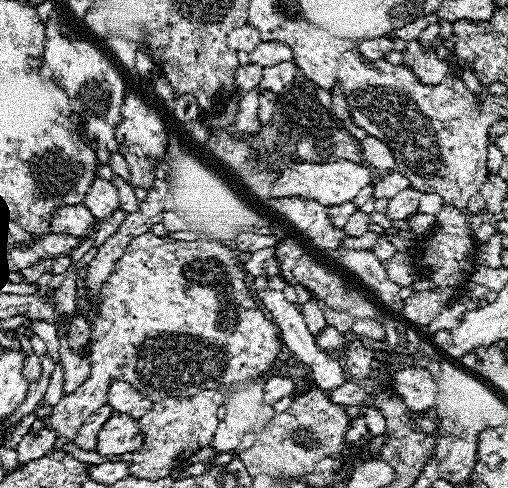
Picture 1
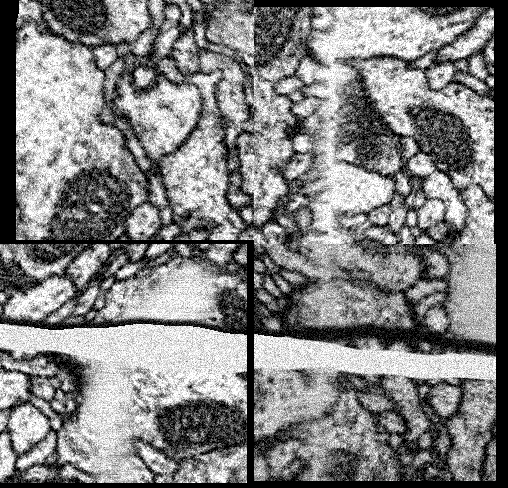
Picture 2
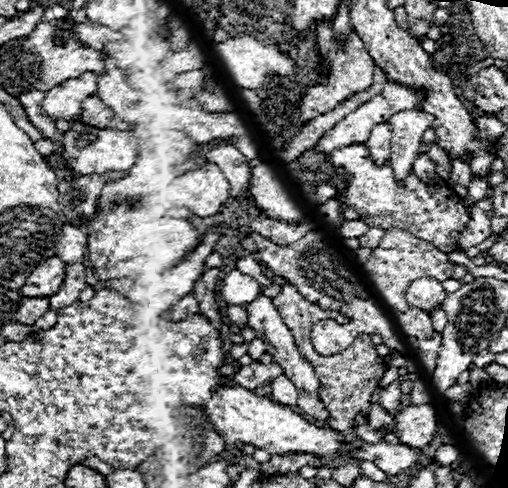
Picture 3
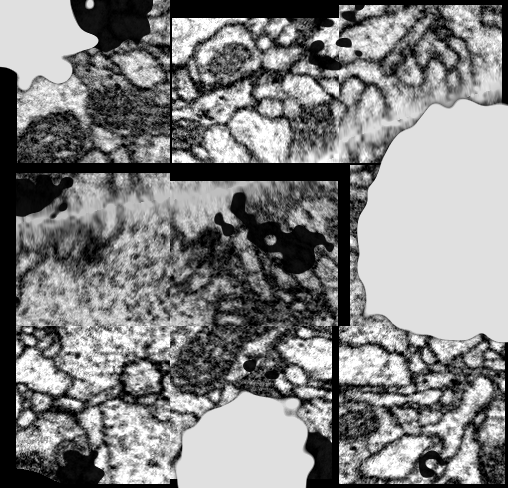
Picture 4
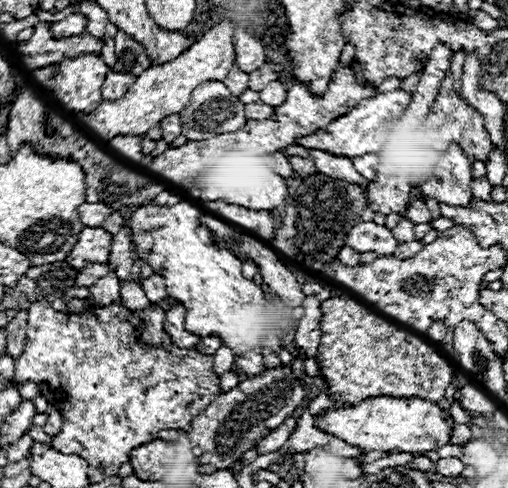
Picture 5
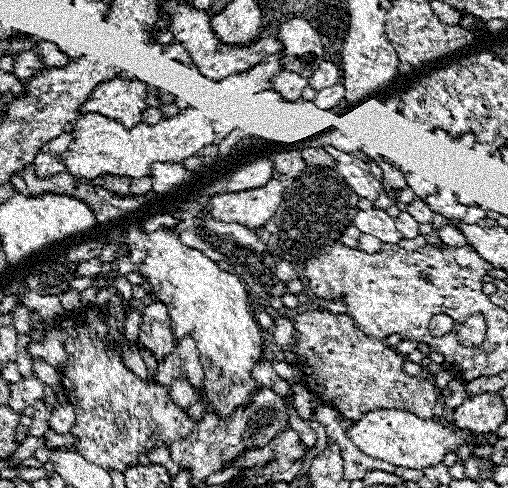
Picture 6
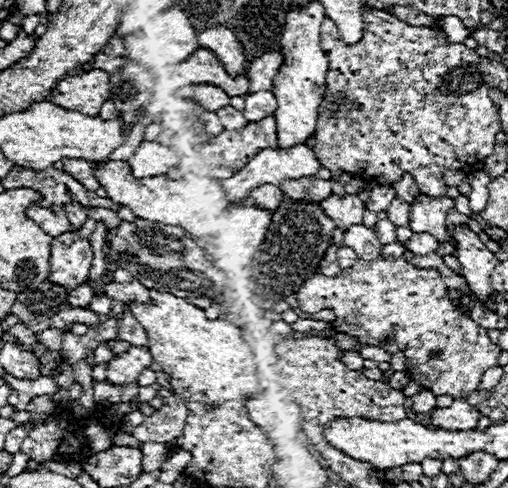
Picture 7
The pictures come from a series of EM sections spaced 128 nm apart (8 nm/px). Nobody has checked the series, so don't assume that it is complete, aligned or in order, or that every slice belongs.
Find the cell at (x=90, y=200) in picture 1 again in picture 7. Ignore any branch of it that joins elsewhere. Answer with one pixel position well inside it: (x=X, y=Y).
(x=53, y=221)

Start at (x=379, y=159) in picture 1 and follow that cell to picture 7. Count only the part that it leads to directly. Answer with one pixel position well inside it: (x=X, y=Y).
(x=399, y=213)

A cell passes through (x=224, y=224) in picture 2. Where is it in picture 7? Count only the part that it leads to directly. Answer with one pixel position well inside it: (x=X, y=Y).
(x=210, y=368)

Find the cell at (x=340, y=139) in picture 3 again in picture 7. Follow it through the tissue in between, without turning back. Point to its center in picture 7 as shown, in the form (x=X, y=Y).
(x=272, y=167)

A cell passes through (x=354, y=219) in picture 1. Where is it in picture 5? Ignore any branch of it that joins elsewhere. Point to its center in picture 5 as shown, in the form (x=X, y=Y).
(x=390, y=194)

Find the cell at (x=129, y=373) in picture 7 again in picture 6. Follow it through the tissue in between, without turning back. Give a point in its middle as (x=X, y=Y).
(x=156, y=332)

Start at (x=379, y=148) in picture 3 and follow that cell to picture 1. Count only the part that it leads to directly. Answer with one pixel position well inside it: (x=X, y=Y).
(x=373, y=52)

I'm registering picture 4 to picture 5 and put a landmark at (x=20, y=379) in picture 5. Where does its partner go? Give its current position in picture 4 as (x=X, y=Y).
(x=25, y=324)

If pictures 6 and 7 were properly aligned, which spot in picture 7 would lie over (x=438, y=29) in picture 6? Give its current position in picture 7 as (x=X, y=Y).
(x=384, y=26)

